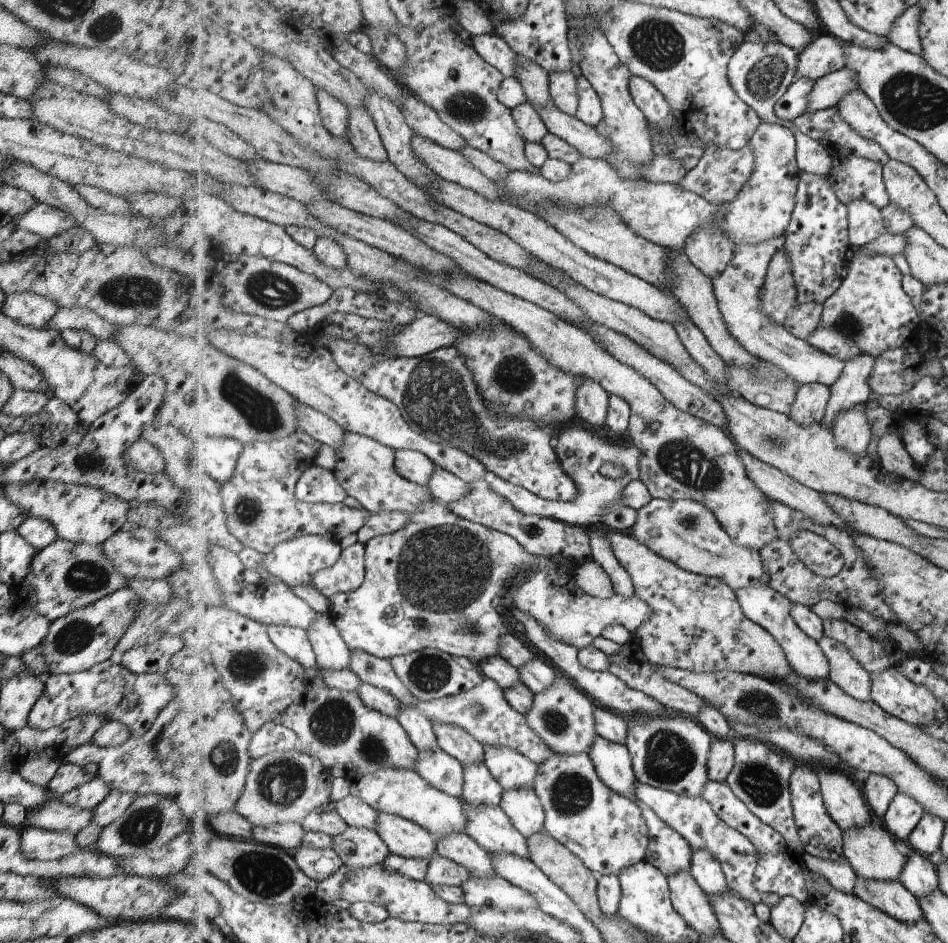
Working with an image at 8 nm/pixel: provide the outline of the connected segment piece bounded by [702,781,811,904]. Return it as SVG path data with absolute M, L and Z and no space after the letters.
M710 781L702 794L707 802L714 806L716 813L729 826L740 830L751 842L757 847L759 856L756 868L755 886L764 893L777 893L781 898L784 896L792 896L799 899L802 903L808 904L811 896L806 883L804 870L804 855L801 852L791 848L785 837L777 832L771 825L764 823L748 806L744 800L741 800L727 782Z

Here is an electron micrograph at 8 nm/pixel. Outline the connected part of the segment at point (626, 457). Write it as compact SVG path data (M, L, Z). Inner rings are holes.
M574 426L565 429L560 435L556 435L554 445L558 457L563 463L563 468L569 472L578 486L578 496L573 500L552 501L541 498L525 487L499 478L491 471L486 474L487 482L501 496L512 502L517 510L525 514L554 518L589 530L601 526L599 523L603 523L603 527L613 530L631 530L636 525L638 509L626 505L622 501L622 496L625 487L640 478L640 466L644 455L634 440L628 434L619 437L606 429L587 430L587 428ZM607 462L623 466L628 474L620 479L606 477L602 473L602 468L603 464Z

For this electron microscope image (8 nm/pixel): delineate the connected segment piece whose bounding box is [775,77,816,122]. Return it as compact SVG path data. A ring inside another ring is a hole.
M801 77L795 81L790 89L775 105L775 112L781 122L793 122L797 117L805 114L809 106L809 95L816 81Z

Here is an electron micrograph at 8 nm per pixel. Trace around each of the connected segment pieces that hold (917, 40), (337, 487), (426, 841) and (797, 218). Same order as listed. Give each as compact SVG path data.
M917 4L908 8L893 23L885 37L907 52L921 55L923 45L919 34L922 7Z
M313 465L299 479L293 498L299 503L336 504L342 503L347 495L347 491L332 470Z
M379 812L374 830L382 836L391 853L404 856L405 858L431 860L438 850L437 838L430 831L423 828L419 823L391 813Z
M799 172L796 201L784 235L785 250L790 254L798 287L798 304L824 304L848 277L851 263L857 256L850 242L848 206L839 200L828 177L805 172Z

